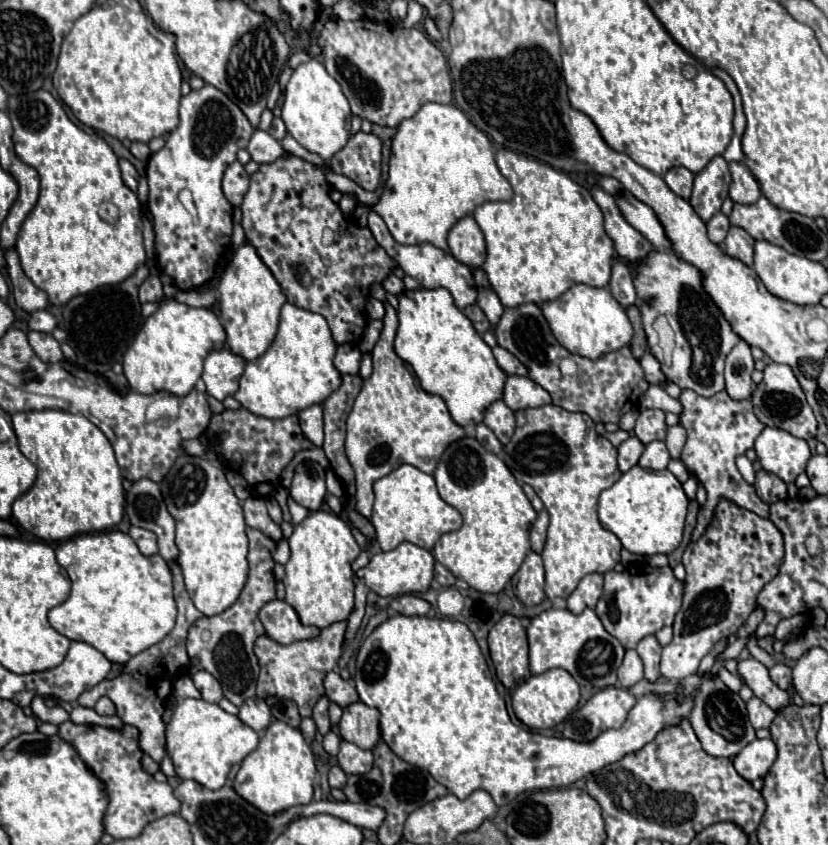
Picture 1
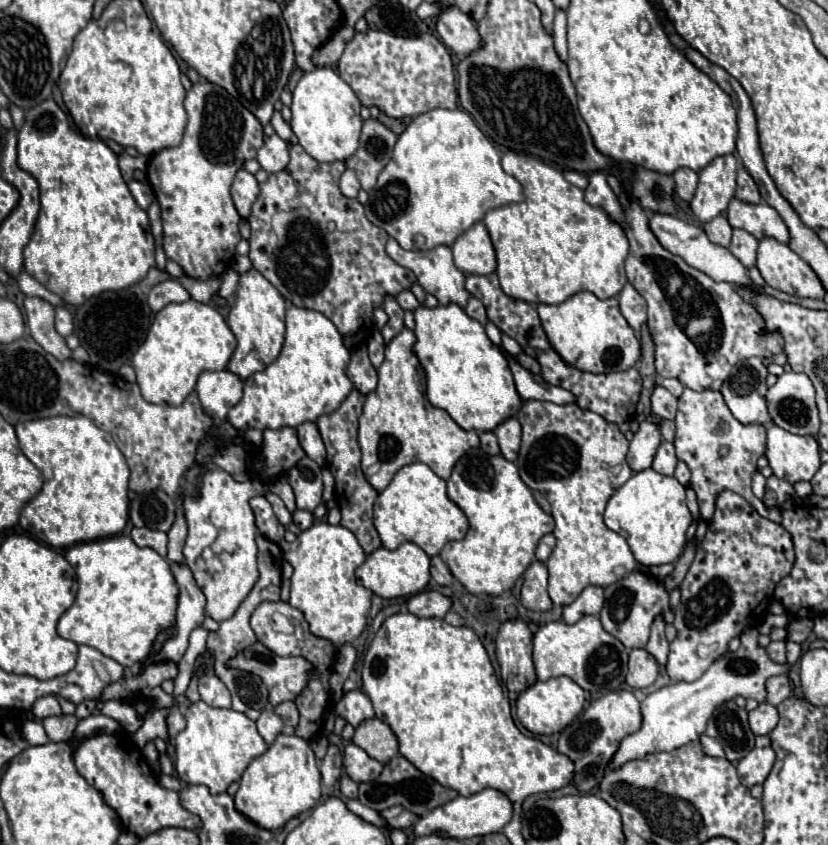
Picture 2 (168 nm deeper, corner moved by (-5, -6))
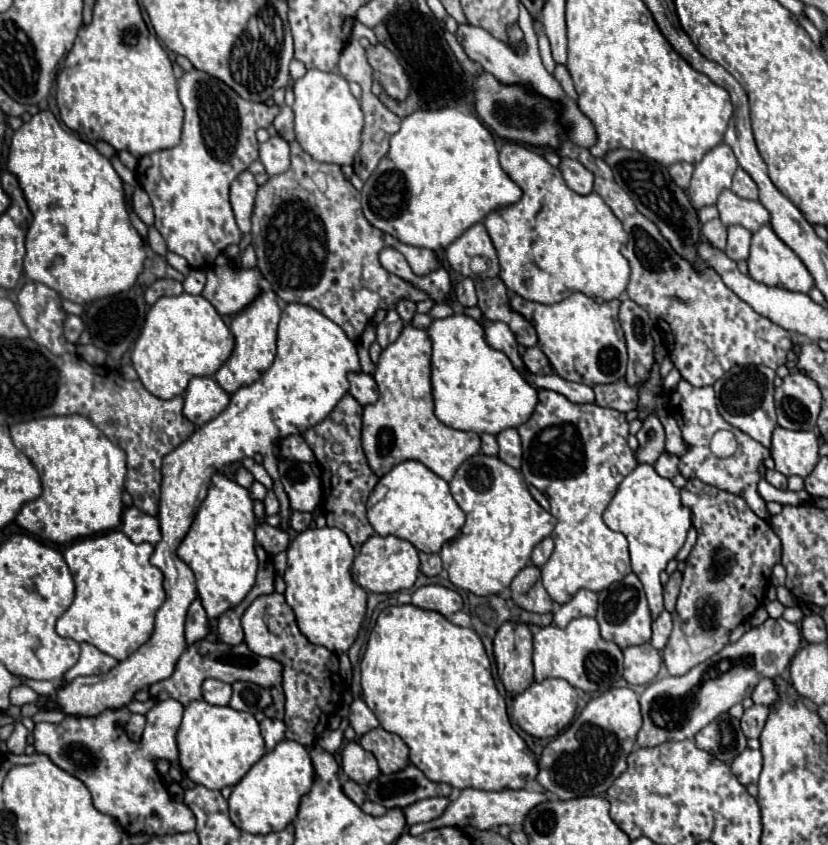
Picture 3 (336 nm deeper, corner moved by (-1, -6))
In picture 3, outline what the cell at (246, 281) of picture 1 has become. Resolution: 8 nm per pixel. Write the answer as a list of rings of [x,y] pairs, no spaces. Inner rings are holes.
[[[262,291],[256,301],[252,301],[244,311],[240,311],[232,319],[230,329],[236,339],[236,347],[234,347],[234,353],[230,355],[230,359],[214,375],[216,383],[226,393],[232,395],[236,389],[254,383],[272,365],[272,361],[276,357],[276,329],[278,329],[280,313],[282,311],[276,303],[276,295],[272,291]]]

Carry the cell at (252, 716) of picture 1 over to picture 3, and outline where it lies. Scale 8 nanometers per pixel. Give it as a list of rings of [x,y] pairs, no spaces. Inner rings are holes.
[[[268,717],[260,723],[260,729],[262,729],[262,737],[266,741],[268,751],[272,751],[284,739],[284,733],[286,733],[284,721],[280,721],[280,719],[268,719]]]

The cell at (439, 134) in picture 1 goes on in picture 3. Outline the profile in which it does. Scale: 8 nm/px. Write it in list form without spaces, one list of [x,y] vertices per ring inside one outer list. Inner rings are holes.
[[[444,107],[444,109],[436,109],[436,111],[414,111],[412,115],[404,117],[402,119],[402,125],[398,129],[398,133],[394,133],[390,137],[390,151],[388,155],[378,163],[378,167],[374,169],[374,173],[368,177],[368,181],[364,183],[362,187],[362,193],[360,193],[360,201],[362,201],[362,211],[364,211],[364,217],[374,225],[378,227],[380,231],[388,233],[388,235],[394,235],[398,241],[406,243],[406,245],[414,245],[414,247],[426,247],[426,249],[432,249],[432,251],[440,251],[440,249],[446,249],[454,239],[458,239],[458,235],[462,235],[468,227],[472,227],[474,223],[482,221],[488,213],[500,209],[500,207],[506,207],[506,205],[512,205],[512,203],[518,203],[522,197],[522,189],[502,171],[500,163],[498,163],[498,151],[496,151],[496,143],[494,143],[494,135],[492,131],[472,113],[462,113],[454,107]]]

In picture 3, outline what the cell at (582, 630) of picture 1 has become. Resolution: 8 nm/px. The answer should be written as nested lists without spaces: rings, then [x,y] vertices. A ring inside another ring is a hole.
[[[578,617],[568,623],[566,629],[556,625],[542,627],[534,635],[534,679],[544,681],[548,677],[560,677],[572,687],[596,693],[608,691],[622,679],[622,651],[616,643],[604,641],[594,617]]]

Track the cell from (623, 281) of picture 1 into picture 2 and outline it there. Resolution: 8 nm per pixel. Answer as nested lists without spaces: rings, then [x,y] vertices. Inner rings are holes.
[[[630,283],[624,285],[624,289],[618,295],[618,301],[620,301],[620,311],[624,319],[630,323],[634,331],[638,331],[640,325],[646,323],[646,301],[638,295],[638,291],[634,291]]]

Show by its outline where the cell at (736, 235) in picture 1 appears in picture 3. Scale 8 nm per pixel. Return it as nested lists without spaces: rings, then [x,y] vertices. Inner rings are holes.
[[[730,225],[728,227],[728,245],[726,245],[726,255],[734,261],[746,259],[750,253],[750,237],[752,233],[740,225]]]

